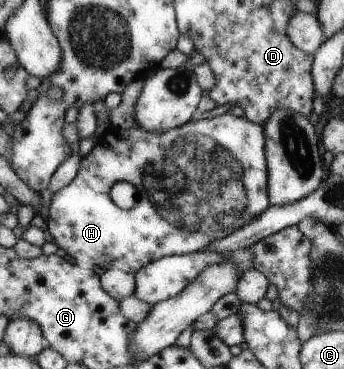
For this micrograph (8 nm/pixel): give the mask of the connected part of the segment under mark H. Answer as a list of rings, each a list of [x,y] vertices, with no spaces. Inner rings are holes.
[[[231,112],[207,118],[201,117],[198,121],[188,121],[187,125],[179,126],[179,129],[170,129],[161,135],[154,135],[143,128],[137,129],[115,129],[107,128],[102,131],[101,138],[95,143],[90,153],[82,157],[77,175],[59,191],[52,195],[47,209],[47,219],[45,219],[45,229],[49,235],[49,240],[53,241],[59,248],[65,249],[73,259],[74,263],[82,266],[83,269],[101,267],[119,268],[121,271],[134,274],[152,261],[165,256],[175,254],[188,254],[201,248],[206,248],[212,241],[224,238],[229,233],[233,233],[250,223],[251,220],[261,216],[270,207],[269,196],[269,166],[266,160],[266,135],[263,126],[249,121],[245,116],[237,117]],[[126,181],[132,183],[139,193],[136,204],[130,210],[122,210],[113,203],[110,196],[112,185],[115,182]]]

